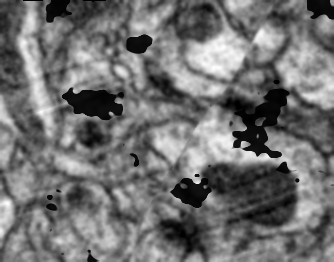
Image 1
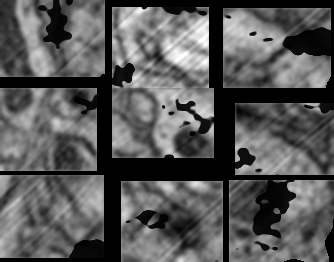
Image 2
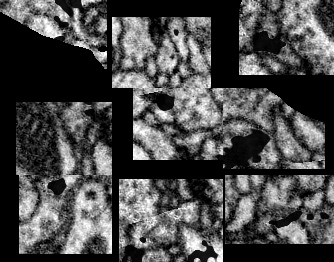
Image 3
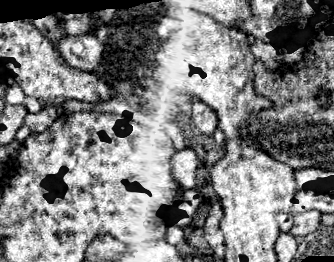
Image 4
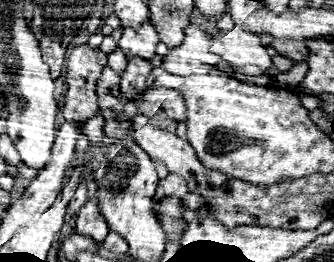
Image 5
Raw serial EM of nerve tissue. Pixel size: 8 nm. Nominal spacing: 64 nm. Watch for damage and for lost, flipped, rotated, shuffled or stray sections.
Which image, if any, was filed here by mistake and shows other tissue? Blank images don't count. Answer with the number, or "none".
4

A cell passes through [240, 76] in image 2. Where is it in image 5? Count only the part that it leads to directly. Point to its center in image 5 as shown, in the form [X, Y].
[296, 52]

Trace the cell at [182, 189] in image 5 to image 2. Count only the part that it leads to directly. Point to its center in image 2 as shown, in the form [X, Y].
[149, 204]

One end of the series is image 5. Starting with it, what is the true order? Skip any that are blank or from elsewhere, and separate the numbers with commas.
5, 2, 1, 3

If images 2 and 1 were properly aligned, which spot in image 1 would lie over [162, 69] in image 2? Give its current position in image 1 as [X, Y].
[171, 96]

